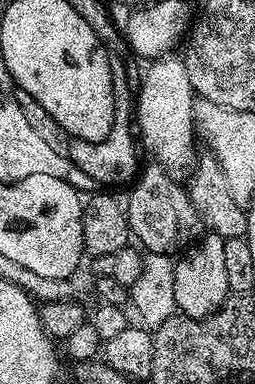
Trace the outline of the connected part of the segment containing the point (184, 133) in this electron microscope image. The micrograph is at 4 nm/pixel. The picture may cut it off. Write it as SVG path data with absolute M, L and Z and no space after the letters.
M158 57L148 64L141 92L135 95L135 127L140 142L154 155L156 162L174 177L185 177L192 172L199 151L193 148L193 86L187 77L187 69L180 58Z

